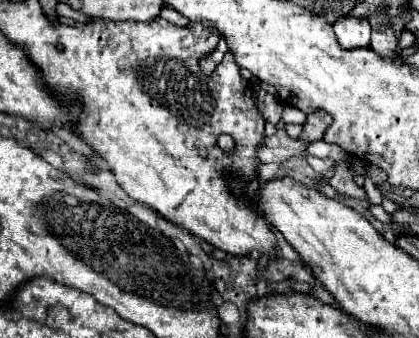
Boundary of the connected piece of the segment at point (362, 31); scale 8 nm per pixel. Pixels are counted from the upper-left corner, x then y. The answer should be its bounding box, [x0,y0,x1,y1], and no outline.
[333,18,371,50]

